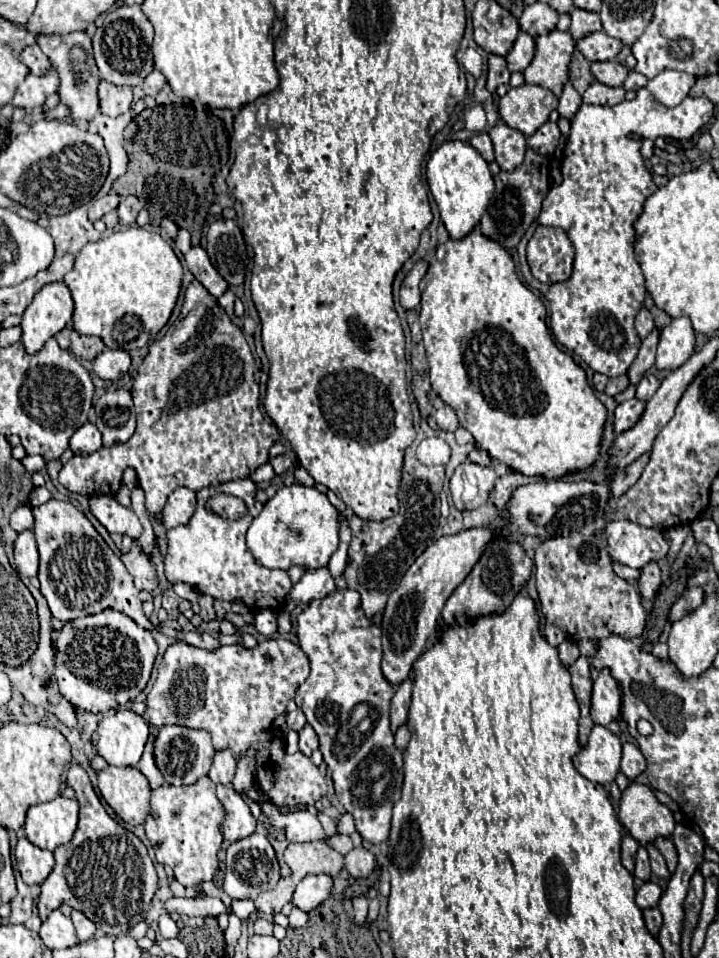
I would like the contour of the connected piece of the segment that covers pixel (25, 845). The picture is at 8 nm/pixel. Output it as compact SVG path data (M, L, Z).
M24 836L16 844L16 866L26 884L42 884L54 868L54 856L28 842Z

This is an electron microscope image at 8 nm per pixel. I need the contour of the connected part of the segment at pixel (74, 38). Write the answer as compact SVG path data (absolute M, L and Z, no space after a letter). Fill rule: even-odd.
M82 30L70 32L66 36L38 34L38 46L52 60L54 68L58 70L58 76L60 76L58 94L60 94L60 100L70 106L72 120L74 122L90 122L100 110L98 98L96 98L96 86L98 86L100 78L98 78L96 62L94 62L94 56L92 56L90 36L86 32L82 32Z

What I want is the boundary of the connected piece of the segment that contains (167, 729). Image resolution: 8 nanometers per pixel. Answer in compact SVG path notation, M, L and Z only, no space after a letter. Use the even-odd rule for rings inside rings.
M162 726L156 730L154 738L154 762L162 772L164 780L172 786L190 786L198 778L206 776L216 750L212 746L210 734L204 730L192 730L184 726Z

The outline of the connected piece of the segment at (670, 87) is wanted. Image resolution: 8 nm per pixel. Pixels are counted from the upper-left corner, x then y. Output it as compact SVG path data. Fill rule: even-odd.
M664 70L656 78L652 78L646 88L650 90L656 102L672 108L672 106L678 106L688 96L694 82L696 78L692 78L690 74L684 74L678 70Z

